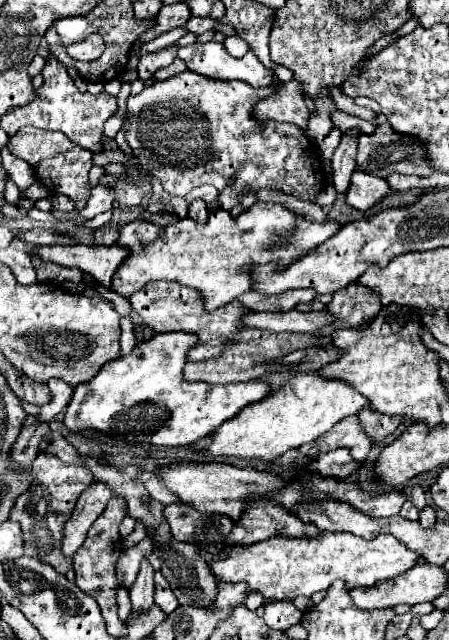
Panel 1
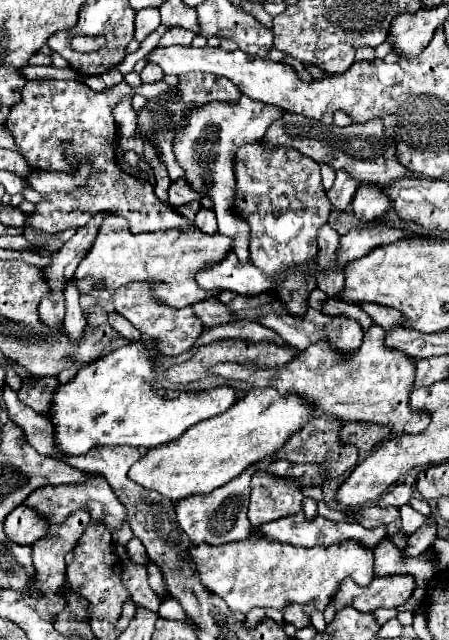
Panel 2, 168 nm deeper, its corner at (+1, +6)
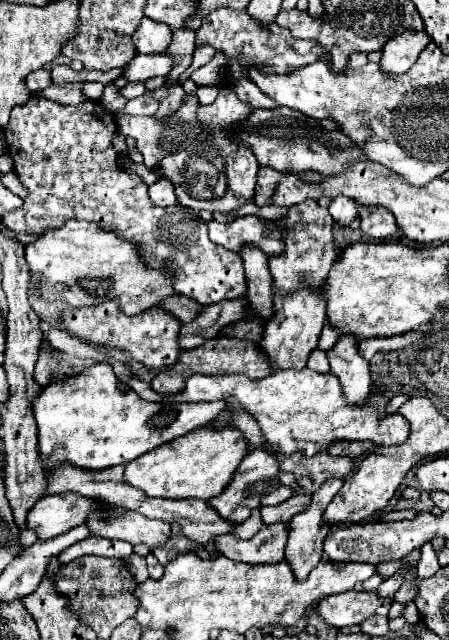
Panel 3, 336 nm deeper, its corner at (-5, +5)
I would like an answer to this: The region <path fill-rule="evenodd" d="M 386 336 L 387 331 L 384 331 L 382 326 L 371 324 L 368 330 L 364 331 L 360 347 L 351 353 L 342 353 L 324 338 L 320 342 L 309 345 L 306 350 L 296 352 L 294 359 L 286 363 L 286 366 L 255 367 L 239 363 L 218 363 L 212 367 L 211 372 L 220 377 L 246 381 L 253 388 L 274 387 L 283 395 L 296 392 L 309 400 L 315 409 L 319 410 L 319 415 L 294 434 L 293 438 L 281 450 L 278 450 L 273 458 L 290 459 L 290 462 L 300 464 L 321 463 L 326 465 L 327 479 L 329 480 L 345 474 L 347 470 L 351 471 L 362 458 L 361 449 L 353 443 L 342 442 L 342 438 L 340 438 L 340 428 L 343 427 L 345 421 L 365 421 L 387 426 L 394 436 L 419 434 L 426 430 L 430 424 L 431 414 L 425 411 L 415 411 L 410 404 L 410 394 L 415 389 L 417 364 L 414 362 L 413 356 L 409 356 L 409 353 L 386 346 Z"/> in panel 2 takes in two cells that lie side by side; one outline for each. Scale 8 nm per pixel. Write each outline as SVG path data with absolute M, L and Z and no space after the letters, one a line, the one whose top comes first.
M371 324L364 331L360 347L351 353L342 353L324 338L309 345L306 350L296 352L294 359L286 363L286 366L255 367L239 363L218 363L212 367L211 372L220 377L246 381L253 388L274 387L283 395L296 392L309 400L319 413L333 414L334 417L341 418L341 421L365 421L387 426L394 436L422 433L430 424L431 414L411 408L410 394L415 389L417 364L409 353L386 346L386 336L387 331L382 326Z
M319 413L319 415L307 422L306 426L302 428L299 432L294 434L293 438L286 443L281 450L273 457L274 459L290 459L290 462L296 462L300 464L307 464L311 462L321 463L326 465L327 479L336 478L345 474L345 472L351 471L355 464L358 464L361 455L361 449L357 448L356 445L350 442L342 442L340 438L340 428L342 428L345 421L341 421L341 418L334 417L333 414Z

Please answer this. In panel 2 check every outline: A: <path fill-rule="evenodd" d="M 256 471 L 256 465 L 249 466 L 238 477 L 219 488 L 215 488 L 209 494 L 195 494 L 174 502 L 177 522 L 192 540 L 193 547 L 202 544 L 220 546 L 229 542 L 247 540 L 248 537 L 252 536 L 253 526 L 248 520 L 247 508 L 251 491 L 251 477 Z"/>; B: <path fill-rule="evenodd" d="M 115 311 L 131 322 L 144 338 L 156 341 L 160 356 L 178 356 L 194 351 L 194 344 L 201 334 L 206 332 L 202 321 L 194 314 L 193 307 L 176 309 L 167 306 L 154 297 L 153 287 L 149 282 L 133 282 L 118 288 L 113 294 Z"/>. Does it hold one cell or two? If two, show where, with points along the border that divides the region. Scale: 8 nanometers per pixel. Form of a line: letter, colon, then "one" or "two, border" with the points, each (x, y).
A: one
B: one

